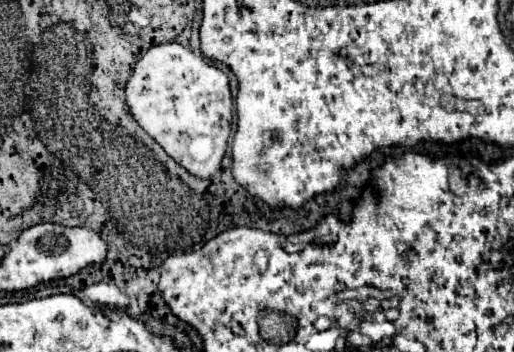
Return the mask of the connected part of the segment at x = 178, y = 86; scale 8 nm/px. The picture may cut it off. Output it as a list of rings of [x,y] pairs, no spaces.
[[[160,43],[146,51],[126,83],[126,101],[142,129],[188,173],[206,179],[220,169],[232,125],[230,79],[204,55],[180,43]]]

